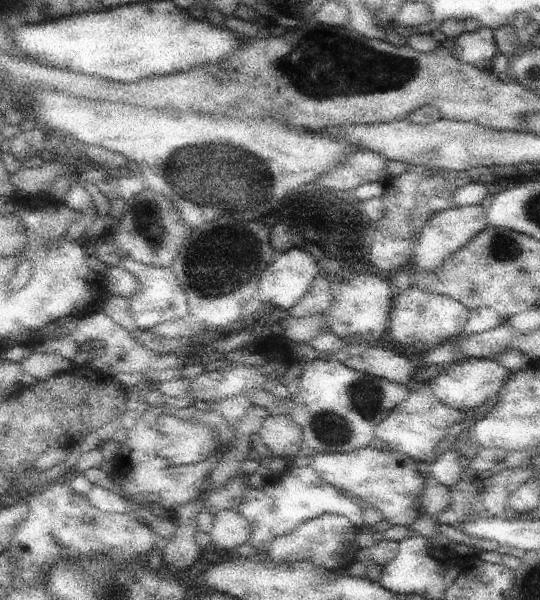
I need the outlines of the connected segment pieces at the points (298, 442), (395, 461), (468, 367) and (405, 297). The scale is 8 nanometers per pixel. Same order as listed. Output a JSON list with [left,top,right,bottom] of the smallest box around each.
[[259,415,304,464],[311,445,426,526],[431,357,512,411],[389,287,471,352]]

